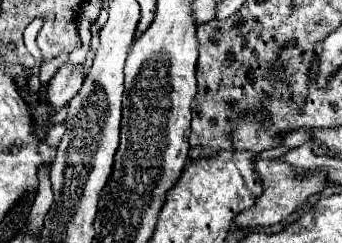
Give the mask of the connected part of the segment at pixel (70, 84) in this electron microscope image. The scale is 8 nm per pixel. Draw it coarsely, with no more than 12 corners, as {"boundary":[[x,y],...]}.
{"boundary":[[65,64],[49,82],[47,98],[61,110],[83,86],[81,66]]}

